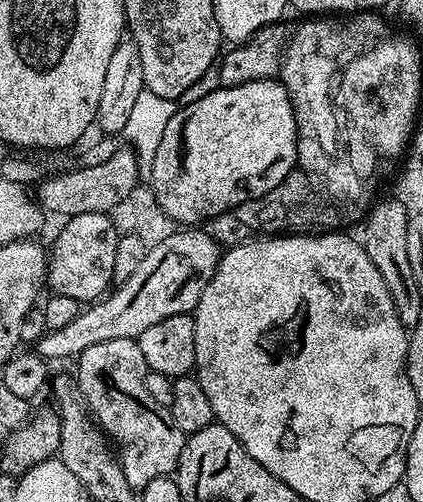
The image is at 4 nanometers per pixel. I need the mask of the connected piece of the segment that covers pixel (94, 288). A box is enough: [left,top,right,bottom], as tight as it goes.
[46,212,120,302]

